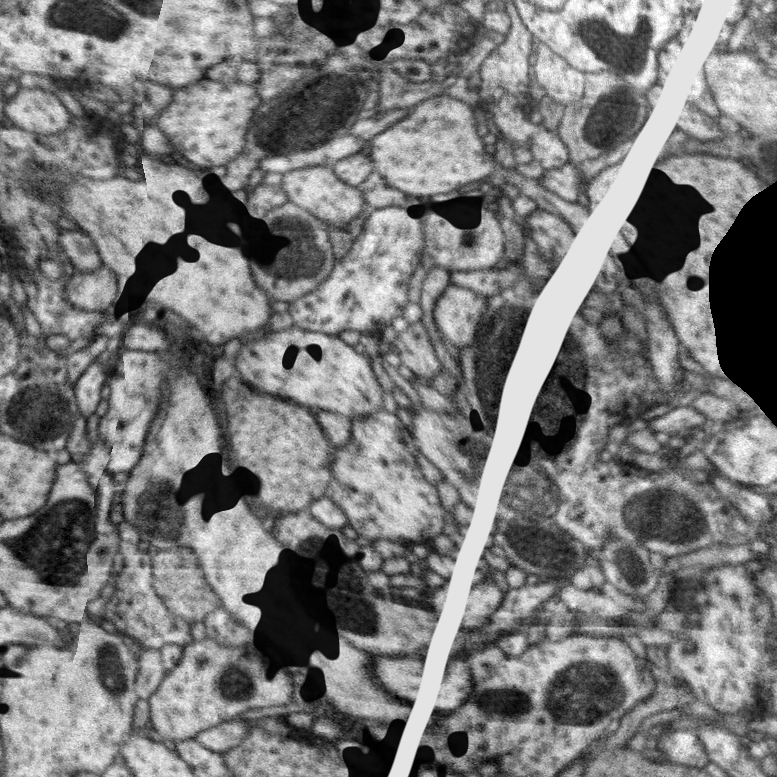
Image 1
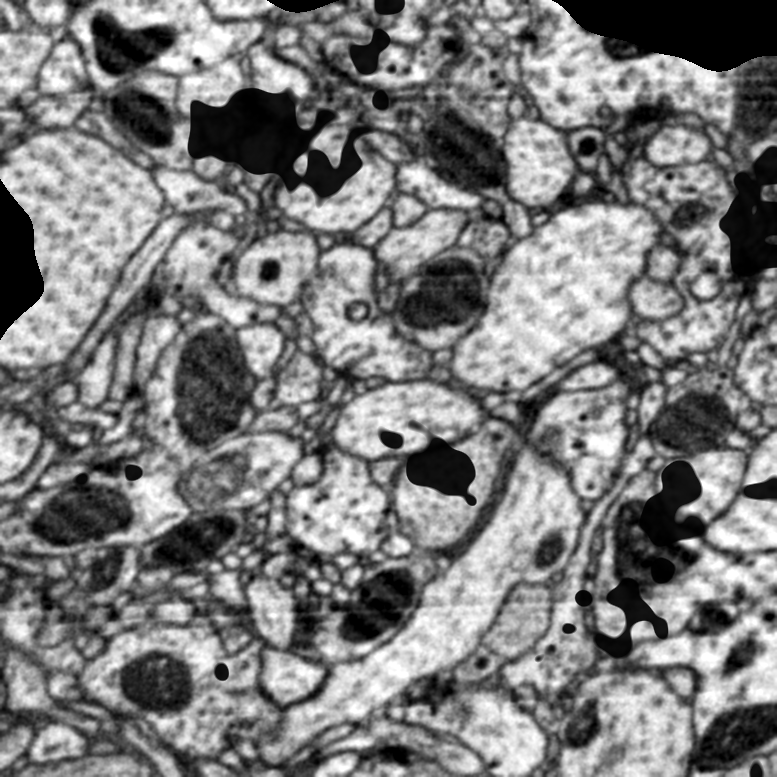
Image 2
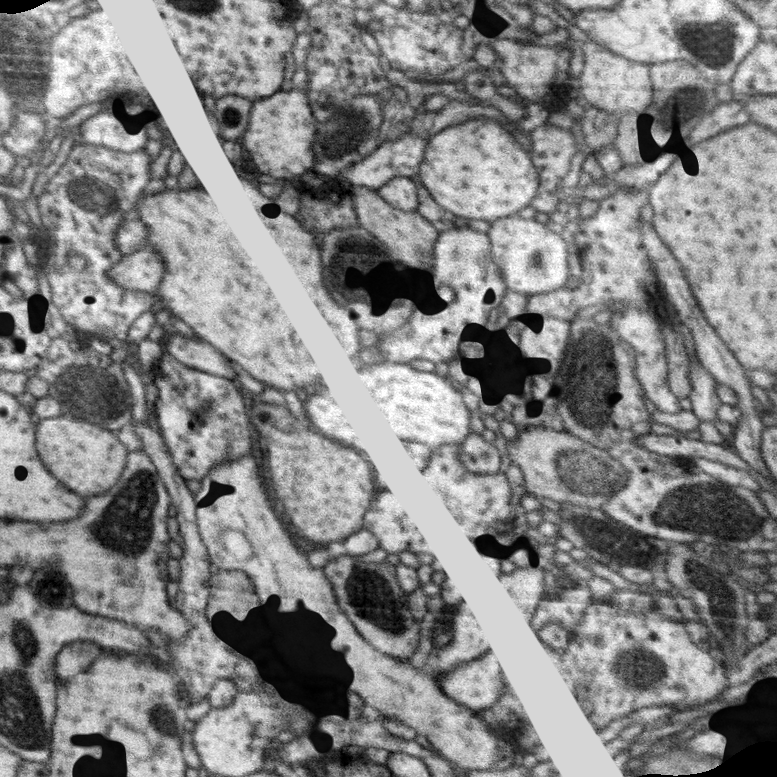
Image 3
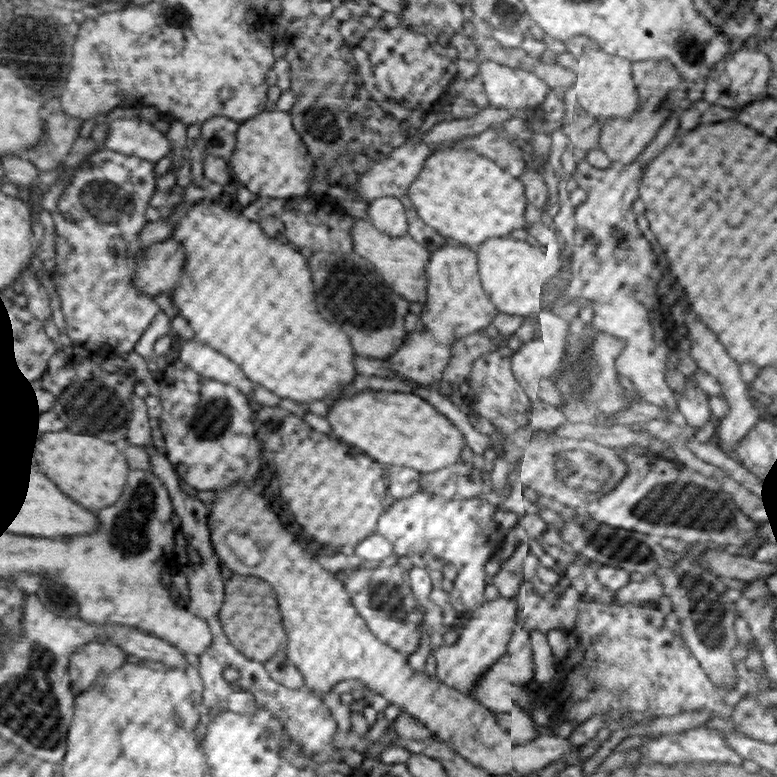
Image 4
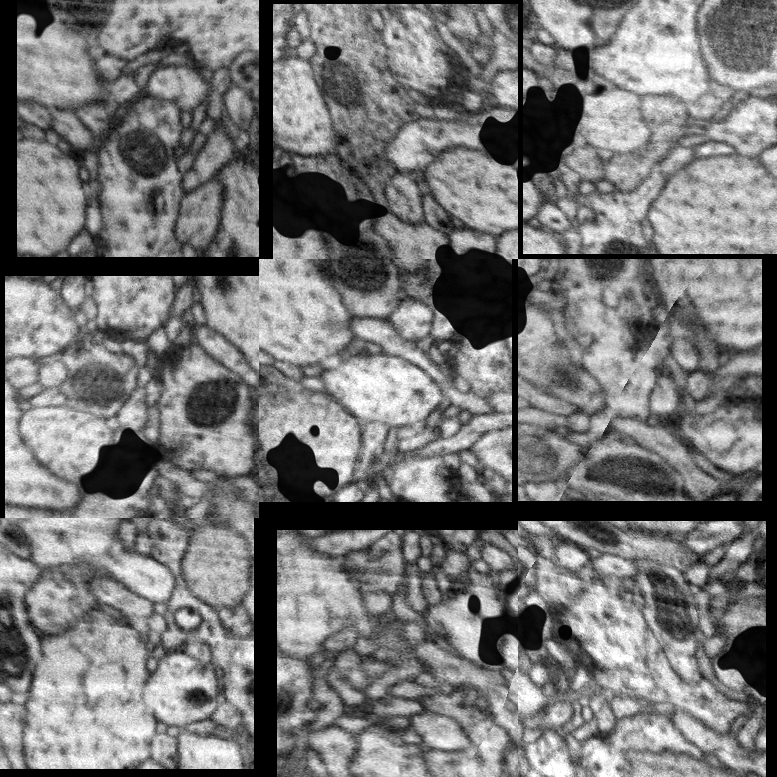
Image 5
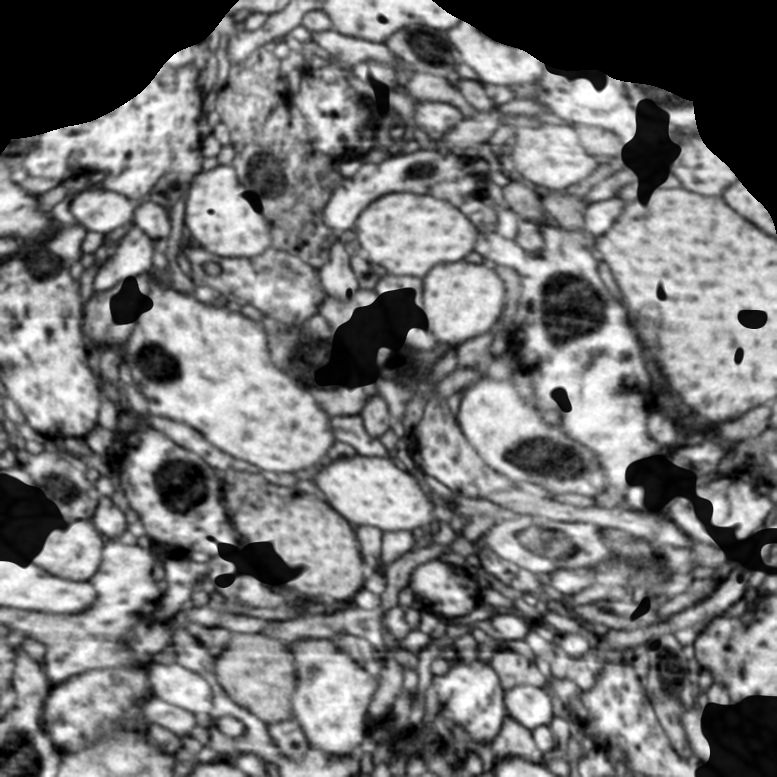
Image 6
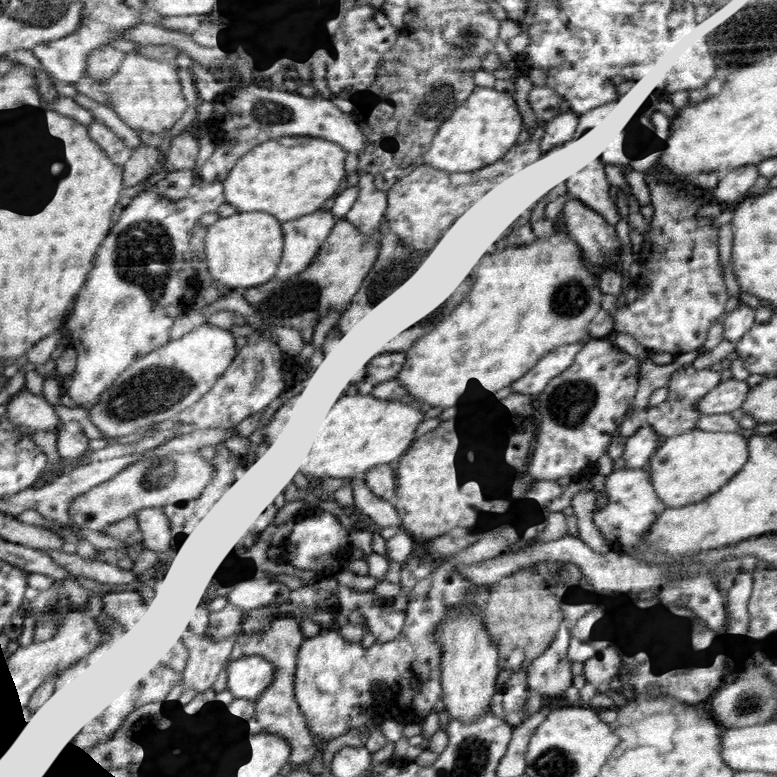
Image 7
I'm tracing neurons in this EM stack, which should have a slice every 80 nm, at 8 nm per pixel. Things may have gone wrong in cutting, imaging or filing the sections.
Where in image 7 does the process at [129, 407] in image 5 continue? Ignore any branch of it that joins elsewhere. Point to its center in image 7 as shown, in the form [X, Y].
[638, 448]

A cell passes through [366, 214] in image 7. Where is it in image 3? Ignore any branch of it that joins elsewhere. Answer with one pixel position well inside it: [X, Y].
[402, 193]

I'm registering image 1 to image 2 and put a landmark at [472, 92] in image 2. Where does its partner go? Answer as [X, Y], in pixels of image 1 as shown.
[307, 60]

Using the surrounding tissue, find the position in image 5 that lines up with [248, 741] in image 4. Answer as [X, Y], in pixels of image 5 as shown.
[198, 679]

